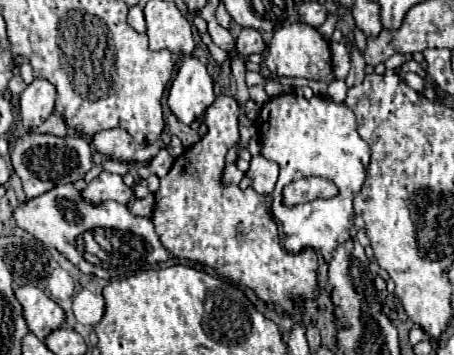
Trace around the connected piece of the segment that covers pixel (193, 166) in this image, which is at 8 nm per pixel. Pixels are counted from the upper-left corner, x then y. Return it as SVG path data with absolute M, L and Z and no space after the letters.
M218 96L214 104L206 110L204 122L208 126L208 134L190 146L180 158L174 160L172 170L166 178L160 180L160 190L156 192L156 208L154 208L154 226L156 234L160 236L162 246L176 258L188 260L196 266L206 266L208 270L214 270L218 276L226 276L234 282L240 282L248 288L252 288L260 300L270 304L278 312L290 312L294 306L292 298L296 294L312 298L320 292L318 288L318 264L316 264L316 252L312 248L302 250L298 254L288 252L280 244L278 226L272 218L272 214L266 210L264 196L254 192L252 188L240 190L236 184L224 186L222 172L224 172L224 158L226 152L238 144L238 114L240 106L232 96Z

